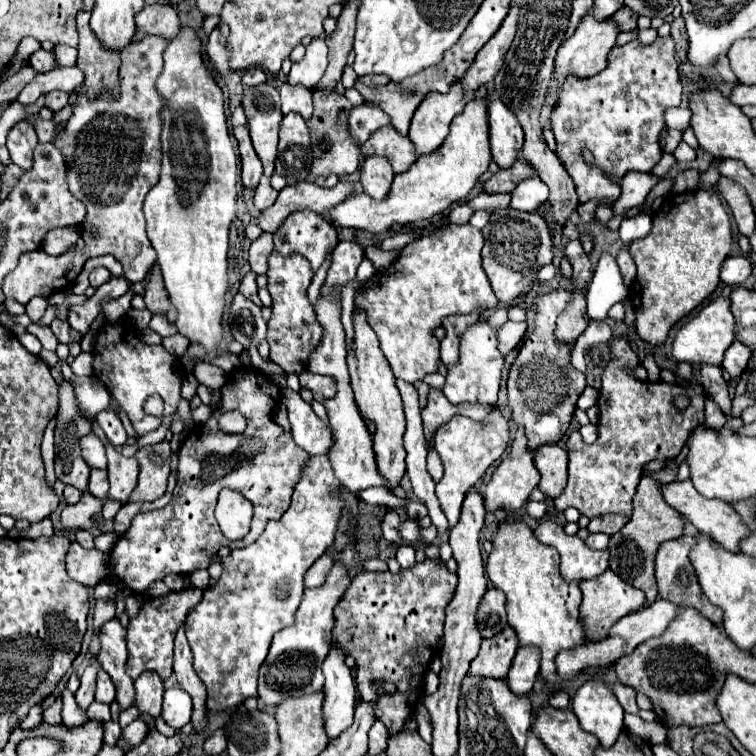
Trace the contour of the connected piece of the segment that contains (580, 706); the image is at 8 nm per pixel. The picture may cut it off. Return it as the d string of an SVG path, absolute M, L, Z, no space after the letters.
M593 676L587 680L573 698L573 712L577 714L581 726L595 734L601 746L609 748L623 730L623 708L609 686Z

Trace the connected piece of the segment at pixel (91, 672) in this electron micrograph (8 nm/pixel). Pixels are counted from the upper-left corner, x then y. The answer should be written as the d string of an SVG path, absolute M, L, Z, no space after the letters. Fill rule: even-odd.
M93 662L91 666L85 668L85 672L83 672L83 676L81 676L81 686L79 686L79 690L75 692L75 702L77 702L77 706L83 708L83 710L87 710L87 706L95 700L95 674L97 674L99 670L101 670L99 664Z

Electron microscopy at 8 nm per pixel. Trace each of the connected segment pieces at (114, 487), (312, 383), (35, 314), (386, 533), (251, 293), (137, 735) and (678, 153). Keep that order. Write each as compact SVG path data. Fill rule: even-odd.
M107 444L107 460L109 460L109 492L107 500L115 500L121 504L129 502L129 494L137 486L137 460L135 458L123 458L121 452Z
M303 370L299 374L299 380L301 380L301 386L307 386L311 392L319 392L325 398L333 398L337 394L337 384L331 376L317 376L309 370Z
M33 298L29 304L25 304L25 314L31 318L31 322L39 322L47 310L45 298Z
M391 508L385 510L385 514L383 514L383 518L381 518L381 530L383 530L383 538L385 538L387 542L401 542L401 538L397 536L399 524L401 524L401 520L399 520L397 512L391 510Z
M249 272L249 274L243 278L239 292L241 292L243 296L247 296L249 300L253 300L253 302L259 300L259 298L257 298L257 284L255 284L255 274L253 274L253 272Z
M135 720L135 722L131 722L127 728L123 728L123 736L125 736L125 740L127 740L129 746L141 742L145 734L147 734L147 726L145 726L145 722L141 722L141 720Z
M681 142L673 154L675 154L677 162L681 162L681 164L689 164L695 160L695 150L691 146L687 146L685 142Z

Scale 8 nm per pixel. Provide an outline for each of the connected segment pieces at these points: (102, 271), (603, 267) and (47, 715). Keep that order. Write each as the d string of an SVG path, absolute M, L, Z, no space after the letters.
M95 268L91 274L89 274L89 282L93 288L99 288L101 284L105 284L107 280L111 278L111 272L107 268Z
M605 252L595 268L593 282L587 294L587 314L591 320L605 320L613 304L627 300L627 288L615 257Z
M57 698L49 708L43 712L43 722L45 724L59 724L61 722L61 698Z

